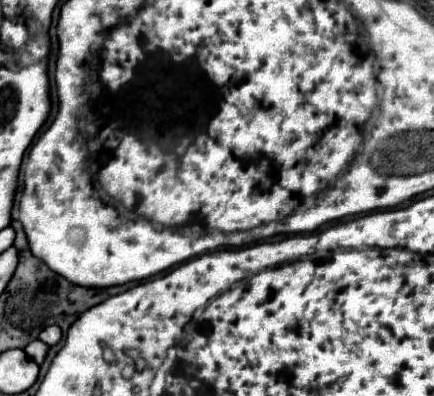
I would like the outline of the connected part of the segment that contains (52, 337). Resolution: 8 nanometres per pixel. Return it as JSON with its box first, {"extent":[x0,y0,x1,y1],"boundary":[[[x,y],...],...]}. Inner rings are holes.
{"extent":[39,326,61,346],"boundary":[[[47,326],[41,334],[39,334],[39,340],[43,340],[47,346],[53,346],[61,340],[61,330],[59,326]]]}

